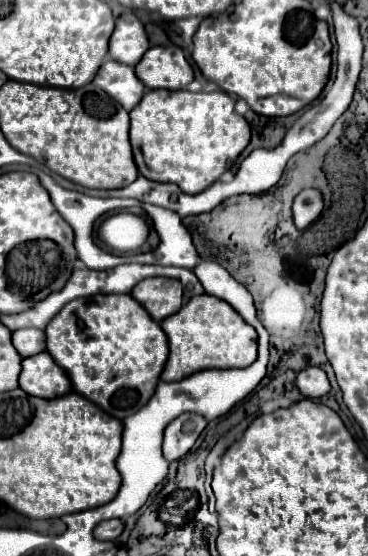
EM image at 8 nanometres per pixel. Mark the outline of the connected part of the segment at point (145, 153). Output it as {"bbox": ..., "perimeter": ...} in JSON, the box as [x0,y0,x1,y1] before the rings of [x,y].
{"bbox":[129,70,249,193],"perimeter":[[[195,70],[194,80],[183,90],[148,90],[137,107],[129,113],[131,117],[131,147],[139,173],[145,179],[175,183],[185,193],[201,193],[215,183],[249,145],[249,123],[235,113],[235,99],[227,95],[215,83],[207,81]]]}

